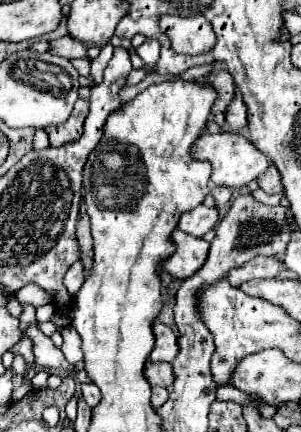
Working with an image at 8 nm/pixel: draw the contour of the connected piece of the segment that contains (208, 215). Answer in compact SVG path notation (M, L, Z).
M204 204L184 212L178 220L178 228L182 232L188 232L192 236L204 236L208 230L212 230L218 224L218 210L206 208Z

